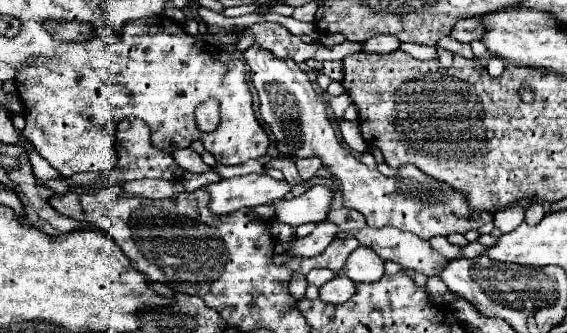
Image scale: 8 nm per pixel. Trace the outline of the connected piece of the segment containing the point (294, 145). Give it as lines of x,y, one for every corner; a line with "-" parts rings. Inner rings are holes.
257,45
251,46
244,54
247,66
251,68
251,80
259,94
261,118
275,136
273,140
277,142
279,152
293,154
297,158
317,156
323,166
337,178
343,192
345,208
359,210
367,218
369,226
395,226
399,230
413,232
423,240
429,240
437,234
465,234
491,220
489,212
471,210
463,194
451,190
449,186
443,186
443,182
427,178
427,174
423,174
411,164
401,166
397,178
387,178
379,170
369,170
361,160
357,160
349,150
345,150
345,146
335,134
331,118
327,118
325,100
313,88
313,80
293,60
275,58
269,50
-
283,112
289,114
287,120
281,118

